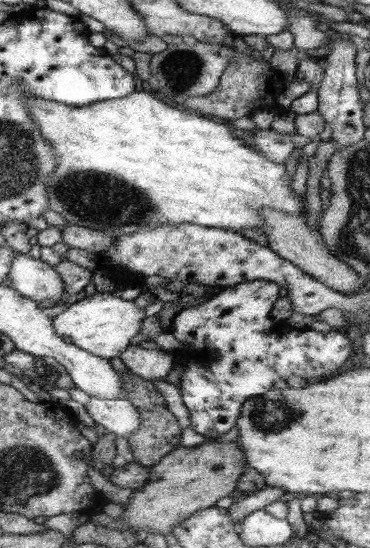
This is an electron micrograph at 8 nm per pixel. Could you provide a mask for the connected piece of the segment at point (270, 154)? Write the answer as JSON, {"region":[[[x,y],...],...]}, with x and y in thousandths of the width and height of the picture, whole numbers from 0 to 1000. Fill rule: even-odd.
{"region":[[[689,234],[689,245],[678,250],[673,265],[711,277],[732,294],[768,299],[800,270],[781,245],[732,239],[732,234],[719,237]]]}

